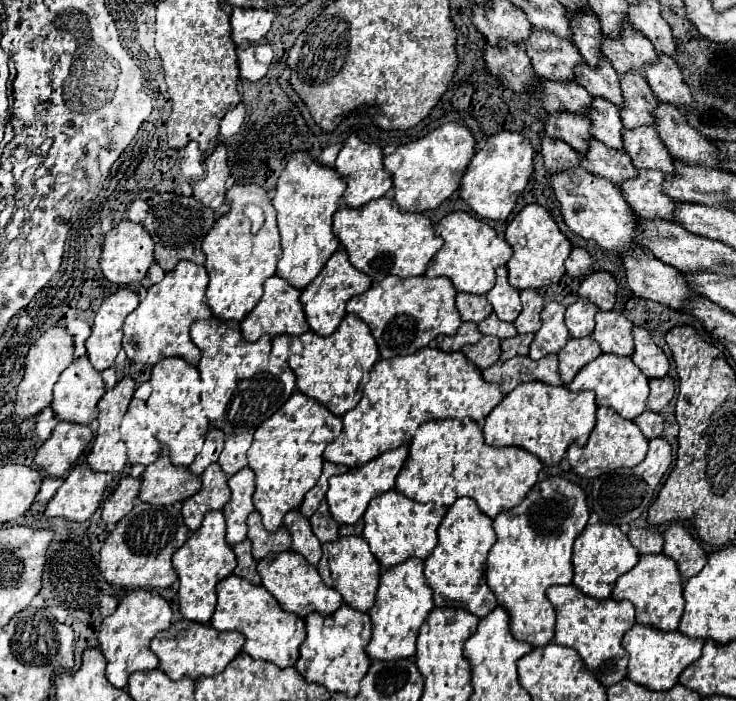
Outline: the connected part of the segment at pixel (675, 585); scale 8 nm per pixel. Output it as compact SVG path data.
M646 554L640 556L638 564L626 574L618 576L612 598L614 600L630 600L636 608L636 622L650 624L660 630L676 630L684 612L684 582L678 570L678 564L666 554Z

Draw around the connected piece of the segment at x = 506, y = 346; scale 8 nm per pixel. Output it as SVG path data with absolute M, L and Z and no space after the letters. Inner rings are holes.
M516 334L512 338L502 340L502 356L500 356L500 360L508 360L508 358L514 358L518 354L526 356L530 342L532 342L532 334Z

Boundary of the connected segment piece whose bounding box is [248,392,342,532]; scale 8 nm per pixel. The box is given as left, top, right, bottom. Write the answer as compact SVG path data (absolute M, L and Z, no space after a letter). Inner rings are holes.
M294 392L274 416L256 428L254 442L248 450L248 466L256 474L254 506L262 514L262 524L266 530L278 530L286 512L302 504L304 494L320 478L324 448L340 432L342 420L302 392Z

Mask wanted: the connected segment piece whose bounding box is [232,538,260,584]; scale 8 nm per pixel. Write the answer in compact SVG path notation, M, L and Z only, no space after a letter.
M246 538L246 540L242 540L240 544L234 544L232 550L234 550L236 558L238 558L238 566L236 566L234 574L246 578L246 580L252 582L252 584L260 584L260 576L258 576L258 570L256 570L258 562L256 562L256 558L252 556L250 540Z

